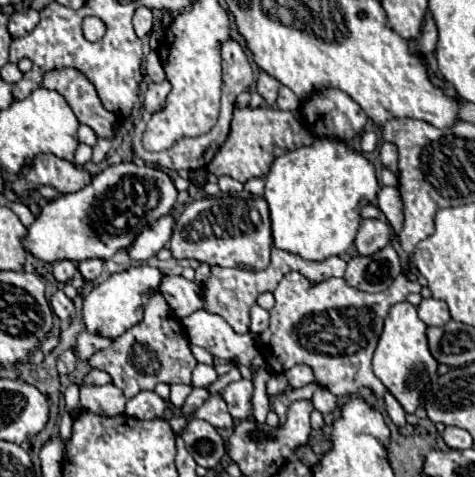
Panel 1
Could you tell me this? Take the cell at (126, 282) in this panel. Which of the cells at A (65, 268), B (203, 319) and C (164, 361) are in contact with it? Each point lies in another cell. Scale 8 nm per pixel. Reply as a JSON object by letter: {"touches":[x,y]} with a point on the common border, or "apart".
{"A":"apart","B":"apart","C":{"touches":[141,318]}}

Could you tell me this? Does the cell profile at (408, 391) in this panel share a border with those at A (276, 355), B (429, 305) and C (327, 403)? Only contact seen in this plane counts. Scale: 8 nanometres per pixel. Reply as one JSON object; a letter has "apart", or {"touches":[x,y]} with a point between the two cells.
{"A":{"touches":[377,344]},"B":{"touches":[419,317]},"C":"apart"}

